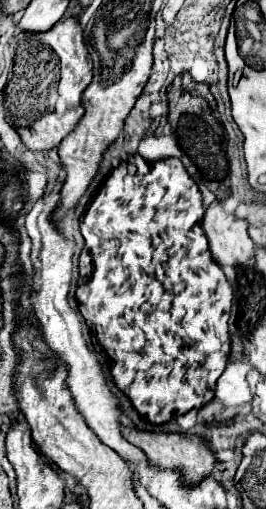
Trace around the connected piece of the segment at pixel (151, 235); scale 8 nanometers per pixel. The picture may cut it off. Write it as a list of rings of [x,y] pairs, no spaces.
[[[135,154],[109,172],[79,224],[87,250],[79,258],[81,314],[113,362],[113,382],[127,394],[139,416],[151,424],[169,422],[213,400],[215,382],[229,360],[227,320],[233,292],[223,270],[213,262],[207,238],[199,228],[203,212],[201,192],[181,160],[145,162]]]

